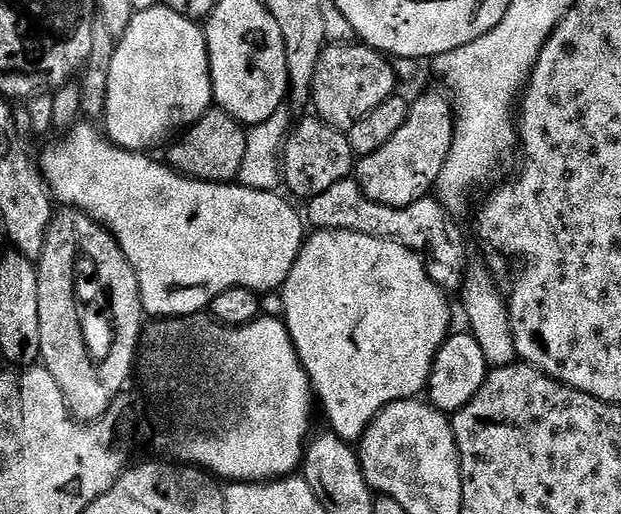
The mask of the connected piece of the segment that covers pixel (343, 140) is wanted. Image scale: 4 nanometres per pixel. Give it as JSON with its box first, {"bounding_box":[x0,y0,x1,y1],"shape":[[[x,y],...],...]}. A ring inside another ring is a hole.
{"bounding_box":[281,117,357,201],"shape":[[[318,117],[303,119],[292,126],[281,152],[281,179],[302,201],[310,201],[329,185],[337,185],[342,179],[352,178],[357,162],[355,150],[349,145],[346,134],[330,127]]]}

